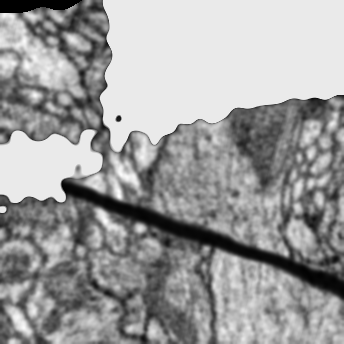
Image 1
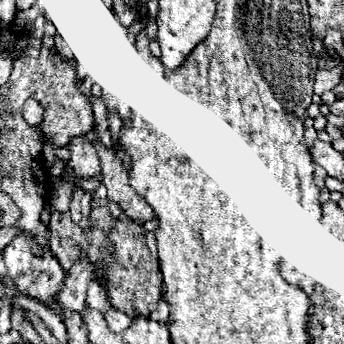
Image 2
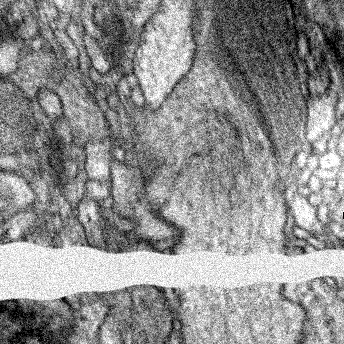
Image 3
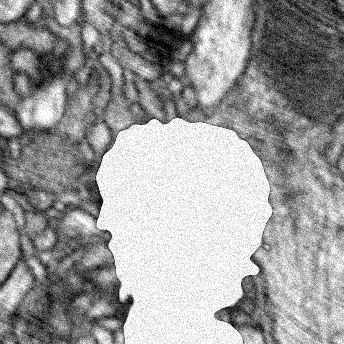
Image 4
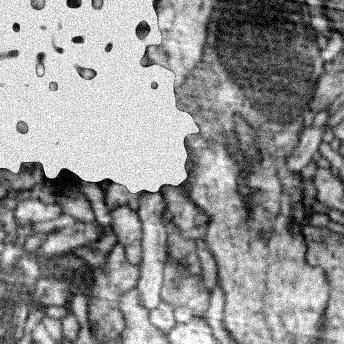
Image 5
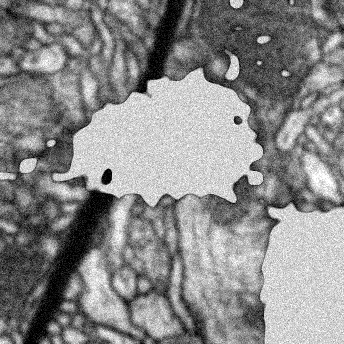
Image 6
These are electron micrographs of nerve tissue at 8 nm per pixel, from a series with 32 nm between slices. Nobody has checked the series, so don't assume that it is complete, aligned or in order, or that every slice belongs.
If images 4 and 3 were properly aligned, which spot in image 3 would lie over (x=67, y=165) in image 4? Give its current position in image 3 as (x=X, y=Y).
(x=14, y=120)

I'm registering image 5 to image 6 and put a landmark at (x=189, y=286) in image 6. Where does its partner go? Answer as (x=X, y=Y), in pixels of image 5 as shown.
(x=231, y=311)

